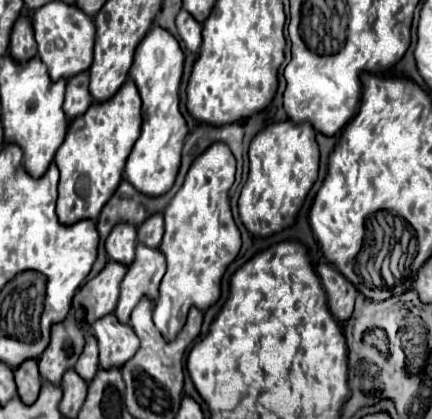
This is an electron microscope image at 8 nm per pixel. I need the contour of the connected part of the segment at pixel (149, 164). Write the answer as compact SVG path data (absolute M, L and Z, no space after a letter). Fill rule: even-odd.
M153 26L141 44L137 46L133 66L129 70L131 80L137 84L143 100L143 128L137 138L125 166L125 178L147 196L165 194L177 176L181 164L181 148L187 136L187 122L179 108L179 84L183 74L185 54L179 42L161 26Z

